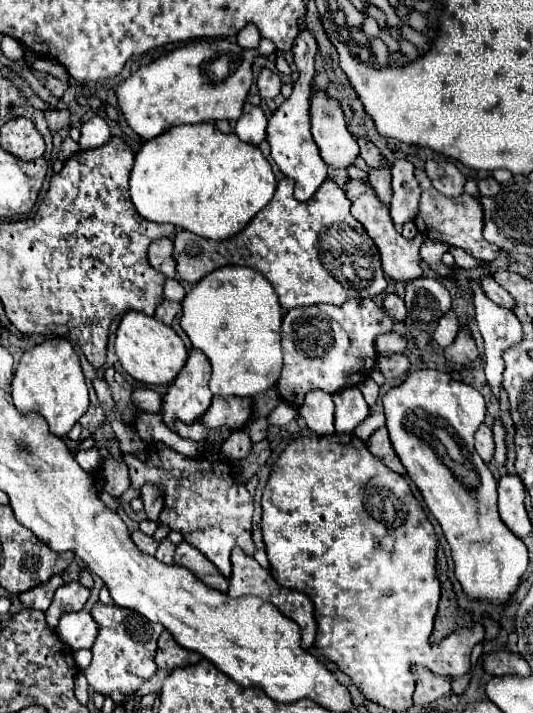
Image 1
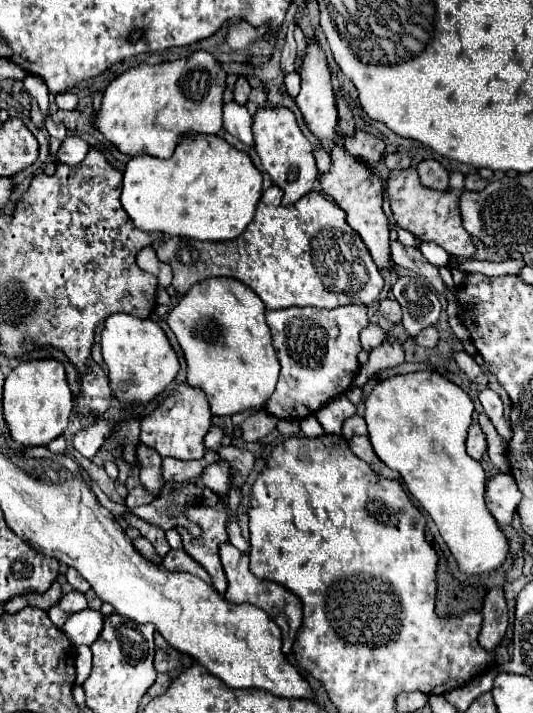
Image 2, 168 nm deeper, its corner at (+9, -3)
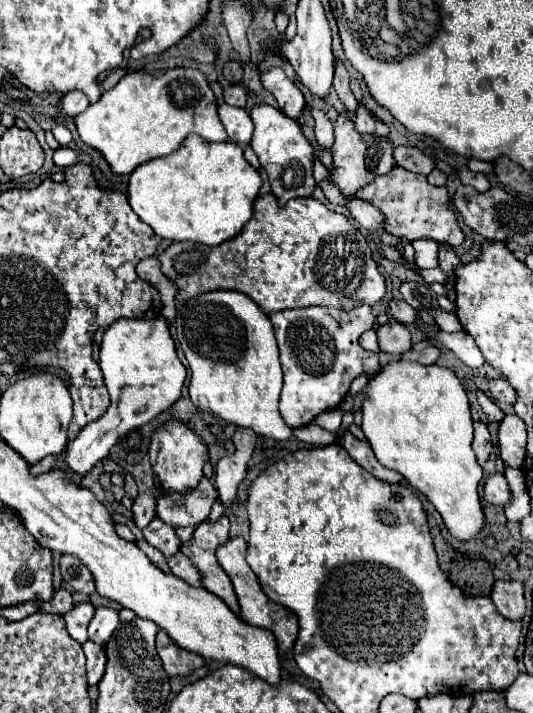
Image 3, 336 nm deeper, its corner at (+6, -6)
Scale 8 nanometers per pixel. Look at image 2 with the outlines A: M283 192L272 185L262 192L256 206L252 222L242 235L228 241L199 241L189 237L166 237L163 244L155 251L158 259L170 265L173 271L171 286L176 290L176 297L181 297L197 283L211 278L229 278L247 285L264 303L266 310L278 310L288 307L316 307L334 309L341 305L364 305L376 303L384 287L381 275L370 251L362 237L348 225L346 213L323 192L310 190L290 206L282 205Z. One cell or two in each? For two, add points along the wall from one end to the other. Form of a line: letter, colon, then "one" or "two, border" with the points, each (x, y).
A: one

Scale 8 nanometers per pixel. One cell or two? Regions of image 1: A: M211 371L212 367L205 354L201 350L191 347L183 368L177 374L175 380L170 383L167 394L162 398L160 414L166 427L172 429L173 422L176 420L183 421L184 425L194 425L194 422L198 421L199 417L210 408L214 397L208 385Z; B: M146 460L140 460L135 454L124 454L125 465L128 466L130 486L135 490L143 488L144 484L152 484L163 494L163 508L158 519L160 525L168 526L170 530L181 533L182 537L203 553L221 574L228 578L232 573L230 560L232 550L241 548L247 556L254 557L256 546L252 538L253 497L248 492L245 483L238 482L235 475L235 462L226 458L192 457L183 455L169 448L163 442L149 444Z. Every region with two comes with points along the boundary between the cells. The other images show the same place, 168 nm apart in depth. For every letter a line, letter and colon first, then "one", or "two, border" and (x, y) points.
A: one
B: one

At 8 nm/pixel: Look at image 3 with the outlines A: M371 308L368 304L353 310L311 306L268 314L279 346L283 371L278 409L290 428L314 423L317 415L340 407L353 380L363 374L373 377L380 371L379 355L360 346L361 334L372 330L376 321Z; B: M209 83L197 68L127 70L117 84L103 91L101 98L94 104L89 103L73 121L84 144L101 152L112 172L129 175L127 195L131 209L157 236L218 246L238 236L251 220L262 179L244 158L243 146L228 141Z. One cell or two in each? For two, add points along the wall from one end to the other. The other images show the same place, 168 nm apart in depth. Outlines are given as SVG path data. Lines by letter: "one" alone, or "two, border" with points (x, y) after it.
A: one
B: two, border (227, 141), (209, 142), (196, 134), (191, 134), (177, 150), (141, 163), (130, 175)

